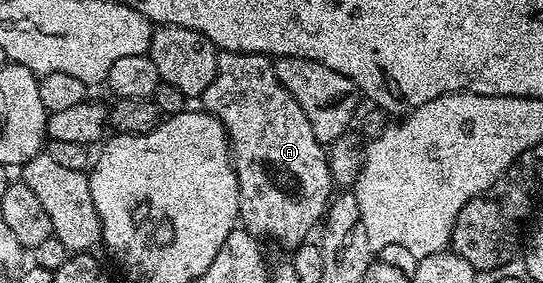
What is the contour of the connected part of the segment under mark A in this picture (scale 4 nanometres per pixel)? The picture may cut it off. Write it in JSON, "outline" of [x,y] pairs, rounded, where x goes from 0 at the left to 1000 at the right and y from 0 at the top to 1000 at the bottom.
{"outline":[[[407,180],[400,198],[400,254],[389,286],[389,300],[381,300],[374,339],[374,360],[378,360],[374,378],[376,389],[383,392],[387,406],[394,406],[414,445],[414,466],[422,473],[429,594],[436,604],[436,650],[444,671],[440,774],[448,792],[449,813],[460,816],[462,827],[475,837],[490,830],[495,845],[512,845],[514,855],[527,859],[532,880],[540,880],[564,855],[571,841],[569,813],[582,788],[586,799],[597,777],[599,749],[606,742],[610,693],[617,675],[617,650],[613,643],[613,615],[606,604],[600,523],[580,484],[580,470],[573,456],[573,428],[565,428],[565,399],[558,399],[551,357],[543,357],[543,343],[536,343],[536,329],[529,329],[529,314],[521,314],[514,272],[506,272],[503,230],[505,212],[492,194],[446,194],[442,180]]]}

